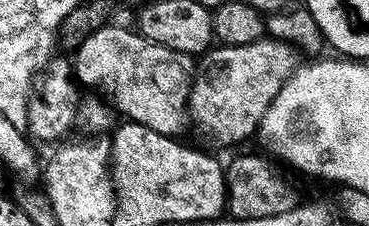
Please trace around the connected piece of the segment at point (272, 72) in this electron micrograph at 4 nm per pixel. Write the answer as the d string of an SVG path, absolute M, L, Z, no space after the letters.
M264 37L253 41L249 45L216 46L207 52L205 62L202 64L202 74L195 80L195 86L191 88L191 102L189 104L189 119L205 138L211 143L220 143L223 147L231 147L234 143L243 143L252 134L258 132L259 122L265 117L269 105L281 93L281 89L289 81L296 67L300 66L301 55L290 43Z

